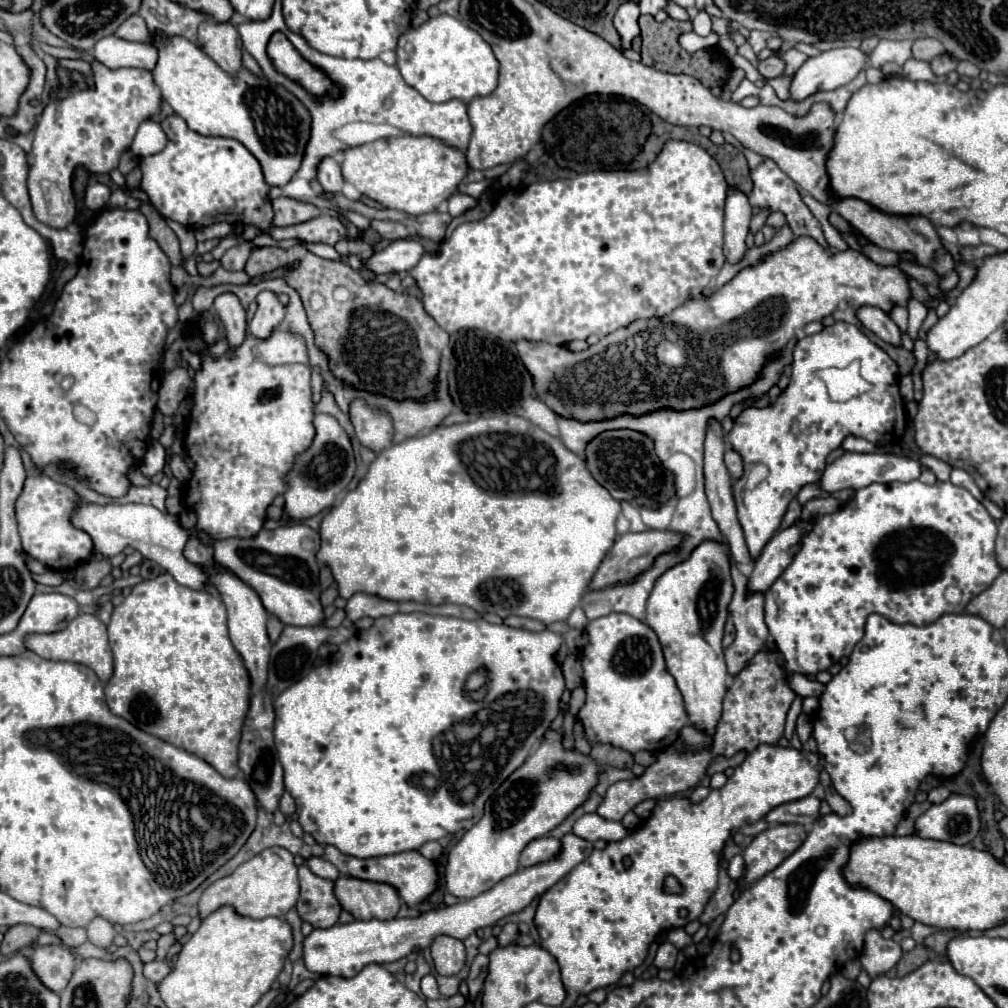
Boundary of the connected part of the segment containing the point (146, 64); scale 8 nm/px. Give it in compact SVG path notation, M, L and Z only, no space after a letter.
M106 36L94 46L94 58L110 70L116 68L144 68L152 70L156 66L156 48L148 42L128 42L118 36Z

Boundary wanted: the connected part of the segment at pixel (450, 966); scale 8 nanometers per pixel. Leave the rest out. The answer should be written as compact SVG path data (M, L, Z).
M438 936L434 938L432 946L432 960L436 966L436 972L440 976L454 976L462 970L466 960L466 950L462 940L452 936Z

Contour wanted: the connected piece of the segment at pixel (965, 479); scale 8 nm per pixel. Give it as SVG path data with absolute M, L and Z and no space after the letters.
M954 468L952 474L950 474L950 482L952 482L954 486L962 486L962 488L966 488L976 500L982 500L982 498L984 498L984 494L980 492L980 488L978 488L976 482L972 480L972 476L970 476L968 472L964 472L964 470Z

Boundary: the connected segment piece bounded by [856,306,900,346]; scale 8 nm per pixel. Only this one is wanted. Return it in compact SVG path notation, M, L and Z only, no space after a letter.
M860 306L856 308L856 318L862 322L862 326L872 330L884 342L900 346L900 328L894 324L894 320L884 310L876 306Z

